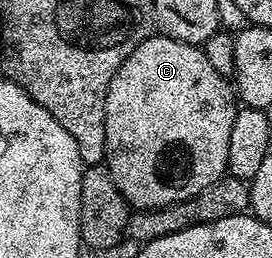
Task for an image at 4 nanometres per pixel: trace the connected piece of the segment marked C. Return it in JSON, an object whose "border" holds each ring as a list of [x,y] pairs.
{"border":[[[153,33],[145,41],[141,41],[141,45],[137,45],[137,49],[133,49],[133,53],[125,57],[121,69],[113,73],[113,81],[109,81],[109,93],[105,97],[105,149],[107,150],[105,166],[127,204],[140,211],[152,211],[165,205],[173,205],[177,201],[185,201],[201,193],[201,189],[209,189],[209,185],[224,178],[228,174],[229,137],[233,133],[236,110],[237,96],[228,76],[217,73],[217,69],[213,69],[213,64],[209,62],[207,52],[202,46],[182,43],[158,33]]]}

